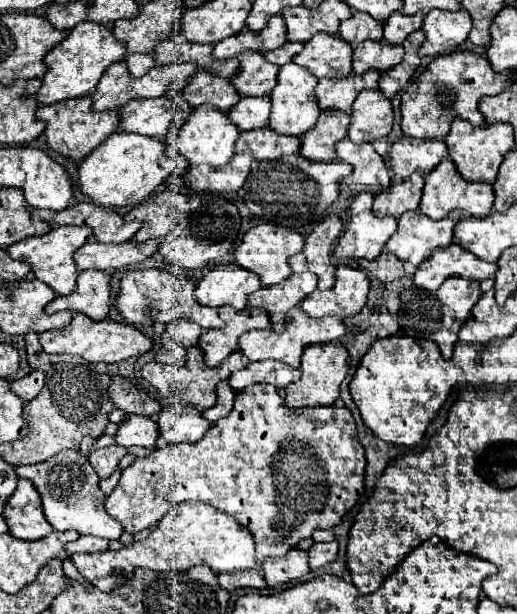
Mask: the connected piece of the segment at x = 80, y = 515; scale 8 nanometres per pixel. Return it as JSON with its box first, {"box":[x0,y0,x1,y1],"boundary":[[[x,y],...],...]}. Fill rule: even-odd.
{"box":[16,449,124,539],"boundary":[[[66,449],[50,461],[16,467],[16,473],[34,483],[42,499],[44,517],[56,531],[76,529],[80,535],[94,535],[102,539],[120,539],[124,533],[122,525],[104,511],[104,493],[100,491],[98,475],[80,449]]]}

